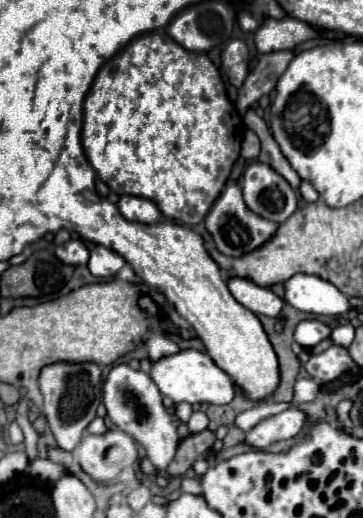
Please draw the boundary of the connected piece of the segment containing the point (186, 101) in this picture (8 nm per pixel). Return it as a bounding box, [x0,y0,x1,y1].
[81,32,245,226]

